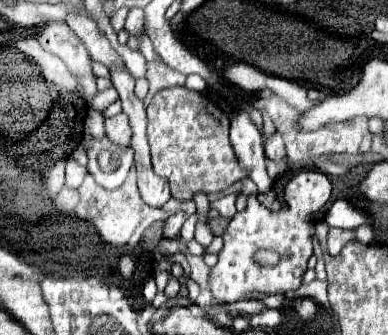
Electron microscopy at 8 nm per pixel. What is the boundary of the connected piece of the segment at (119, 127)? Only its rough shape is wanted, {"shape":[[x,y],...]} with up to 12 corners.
{"shape":[[125,113],[105,119],[107,137],[129,147],[131,127]]}

